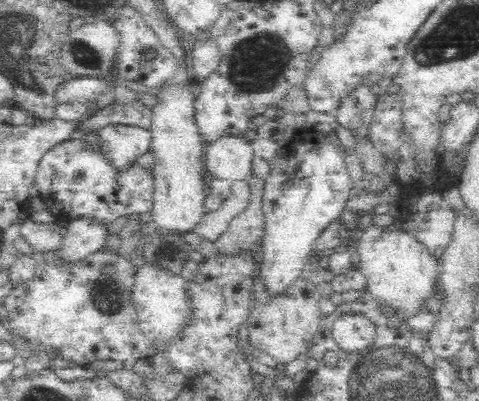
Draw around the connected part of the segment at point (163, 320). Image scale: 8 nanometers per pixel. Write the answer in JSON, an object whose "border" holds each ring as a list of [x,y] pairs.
{"border":[[[148,265],[139,266],[136,269],[132,289],[130,289],[130,299],[137,313],[138,325],[145,333],[148,342],[160,347],[159,353],[153,357],[154,375],[164,376],[169,371],[169,367],[167,367],[166,358],[162,356],[161,348],[168,339],[172,339],[176,335],[176,329],[182,325],[184,317],[188,315],[188,302],[186,302],[186,294],[184,294],[186,280],[182,276],[176,276]]]}

